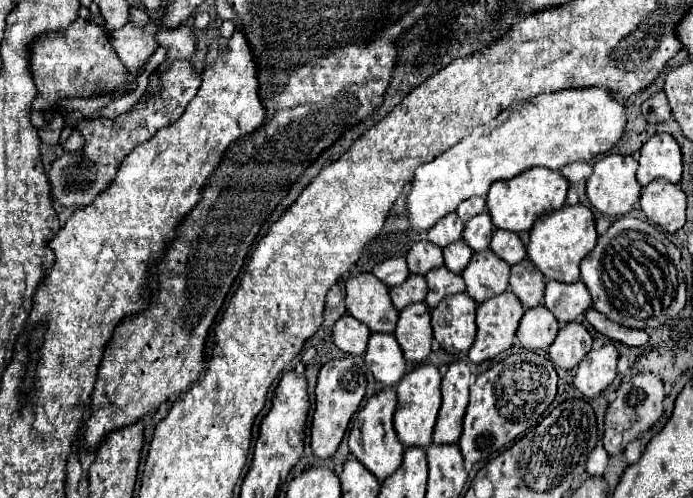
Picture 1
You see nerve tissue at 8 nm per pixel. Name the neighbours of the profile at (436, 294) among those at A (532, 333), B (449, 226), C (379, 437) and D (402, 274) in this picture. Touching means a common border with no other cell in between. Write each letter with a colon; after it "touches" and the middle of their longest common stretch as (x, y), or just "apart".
A: apart
B: apart
C: apart
D: apart

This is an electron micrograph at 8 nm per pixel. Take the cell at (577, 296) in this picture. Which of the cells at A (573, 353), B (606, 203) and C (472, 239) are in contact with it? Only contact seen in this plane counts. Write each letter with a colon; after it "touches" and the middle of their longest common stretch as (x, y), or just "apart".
A: touches (569, 322)
B: apart
C: apart

